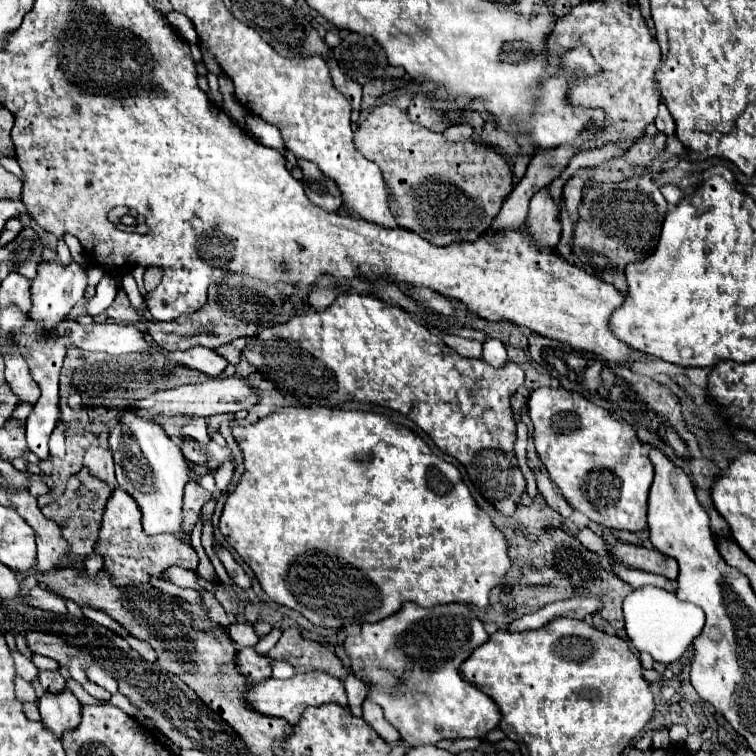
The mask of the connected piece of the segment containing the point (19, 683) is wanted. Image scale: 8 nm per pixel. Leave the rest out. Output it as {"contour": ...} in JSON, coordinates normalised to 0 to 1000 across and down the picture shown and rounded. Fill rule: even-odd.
{"contour":[[[19,897],[19,907],[21,907],[21,923],[26,929],[42,929],[45,926],[45,910],[40,902],[29,899],[29,897]]]}

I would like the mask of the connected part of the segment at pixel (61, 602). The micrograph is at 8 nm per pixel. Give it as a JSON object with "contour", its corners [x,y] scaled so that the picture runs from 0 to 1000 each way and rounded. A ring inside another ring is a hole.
{"contour":[[[42,778],[40,788],[37,788],[40,799],[53,804],[53,807],[63,807],[63,810],[74,810],[74,812],[90,812],[90,804],[87,804],[87,794],[82,788],[74,788],[71,783],[61,780],[61,778]]]}

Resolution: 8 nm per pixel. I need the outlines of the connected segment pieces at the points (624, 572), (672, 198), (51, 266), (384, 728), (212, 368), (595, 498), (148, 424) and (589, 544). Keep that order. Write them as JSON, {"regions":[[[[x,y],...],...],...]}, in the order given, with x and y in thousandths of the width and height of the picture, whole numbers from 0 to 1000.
{"regions":[[[[807,741],[810,751],[815,754],[815,759],[831,770],[836,778],[847,778],[847,775],[854,775],[854,772],[865,772],[865,775],[873,775],[873,778],[881,778],[881,780],[894,780],[892,772],[878,765],[878,762],[870,762],[870,759],[852,759],[847,754],[831,754],[831,751],[823,751],[820,746],[812,746],[812,741]]],[[[878,243],[878,246],[873,246],[873,254],[878,257],[878,262],[884,265],[884,270],[889,270],[889,272],[894,272],[897,267],[899,267],[899,262],[902,262],[902,251],[897,249],[897,246],[892,246],[892,243]]],[[[66,344],[66,347],[58,347],[53,349],[53,357],[50,357],[50,365],[42,370],[42,381],[40,381],[40,389],[42,389],[42,407],[37,413],[37,421],[48,429],[53,429],[58,434],[58,442],[63,447],[74,447],[74,431],[82,429],[90,418],[90,413],[98,407],[98,402],[111,392],[114,386],[114,378],[116,378],[116,370],[114,370],[114,357],[95,347],[93,352],[82,352],[77,344]]],[[[481,926],[481,934],[479,934],[481,944],[481,955],[489,958],[489,963],[513,984],[524,984],[529,979],[529,971],[524,968],[524,963],[519,963],[511,952],[508,952],[508,944],[505,944],[505,937],[489,926]]],[[[257,458],[251,463],[233,463],[233,466],[220,466],[222,479],[233,484],[249,484],[262,492],[270,492],[272,497],[291,497],[294,489],[302,484],[302,479],[288,471],[283,463]]],[[[709,513],[698,526],[698,548],[706,563],[706,587],[714,608],[720,611],[728,635],[741,646],[743,656],[775,680],[783,690],[796,693],[810,701],[854,701],[854,669],[857,648],[865,630],[865,616],[854,603],[849,585],[841,579],[839,566],[831,558],[810,553],[799,540],[776,529],[765,519],[749,519],[743,513]]],[[[175,537],[153,540],[153,545],[159,548],[159,558],[146,569],[143,582],[151,598],[156,643],[164,646],[185,667],[193,706],[198,709],[214,704],[238,706],[241,653],[249,632],[254,632],[257,624],[249,619],[235,587],[225,582],[225,577],[206,556],[188,550]]],[[[772,698],[772,701],[767,701],[767,704],[765,704],[765,712],[767,712],[767,717],[770,717],[770,720],[772,720],[778,728],[783,728],[783,730],[791,730],[791,733],[796,733],[796,735],[804,735],[802,717],[796,714],[796,709],[786,706],[780,698]]]]}

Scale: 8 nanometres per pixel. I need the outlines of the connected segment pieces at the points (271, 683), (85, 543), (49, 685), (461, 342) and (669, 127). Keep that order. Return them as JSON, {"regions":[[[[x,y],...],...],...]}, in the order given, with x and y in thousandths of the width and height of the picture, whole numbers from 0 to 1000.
{"regions":[[[[410,886],[410,889],[402,889],[402,892],[389,892],[381,899],[354,897],[349,902],[333,905],[333,910],[325,915],[325,926],[328,926],[328,931],[336,939],[349,942],[352,947],[370,947],[370,950],[381,952],[384,960],[392,960],[397,955],[397,947],[402,944],[402,939],[407,934],[423,934],[423,931],[431,931],[431,929],[460,931],[455,899],[442,897],[439,892],[423,889],[423,886]]],[[[108,619],[101,630],[90,632],[87,651],[71,667],[63,667],[58,672],[58,683],[71,688],[74,693],[79,693],[82,709],[90,717],[90,741],[85,741],[85,746],[79,746],[79,751],[87,751],[95,746],[108,746],[116,735],[124,733],[124,722],[127,722],[130,704],[135,696],[135,677],[138,677],[140,661],[146,659],[148,648],[151,646],[143,638],[122,630],[114,619]]],[[[53,886],[50,899],[58,907],[58,913],[63,913],[63,915],[82,915],[85,905],[87,905],[82,892],[79,889],[69,889],[69,886]]],[[[587,442],[585,447],[608,471],[616,471],[616,474],[635,474],[638,471],[638,452],[632,452],[632,450],[608,447],[608,444],[601,444],[601,442]]],[[[873,135],[873,148],[870,148],[865,164],[868,164],[868,169],[870,169],[873,175],[878,175],[878,177],[892,177],[892,169],[894,169],[894,167],[892,167],[892,156],[889,156],[889,151],[884,148],[884,140],[881,140],[878,135]]]]}

